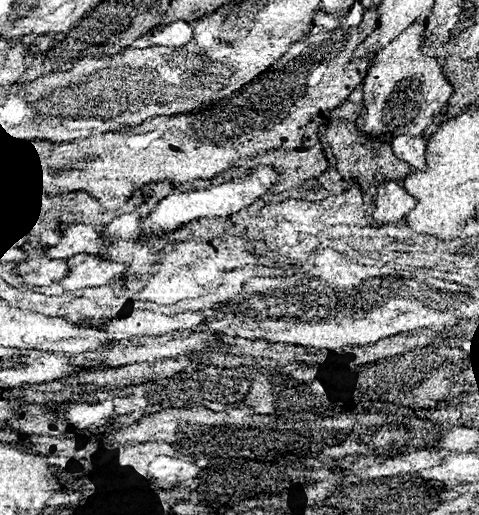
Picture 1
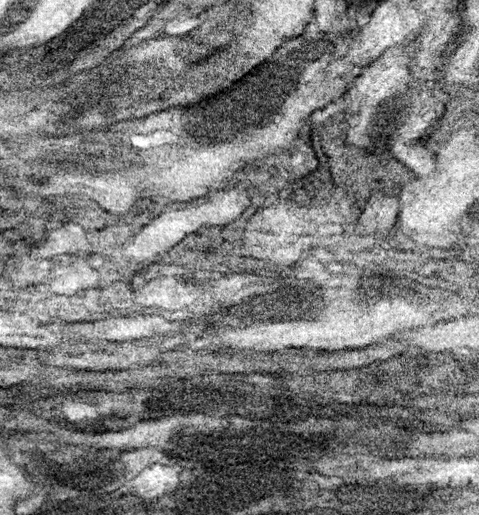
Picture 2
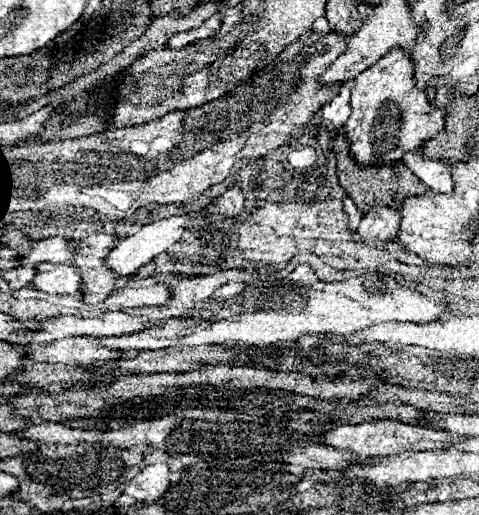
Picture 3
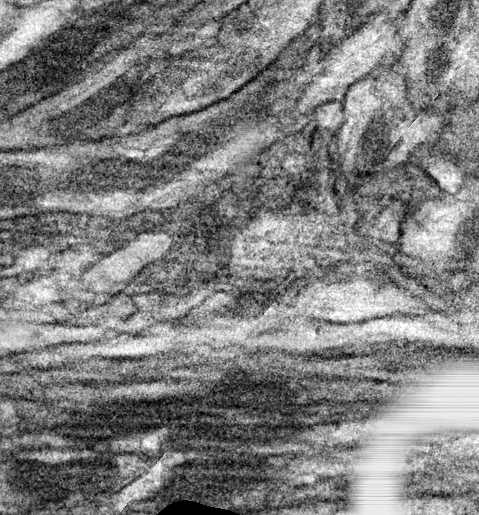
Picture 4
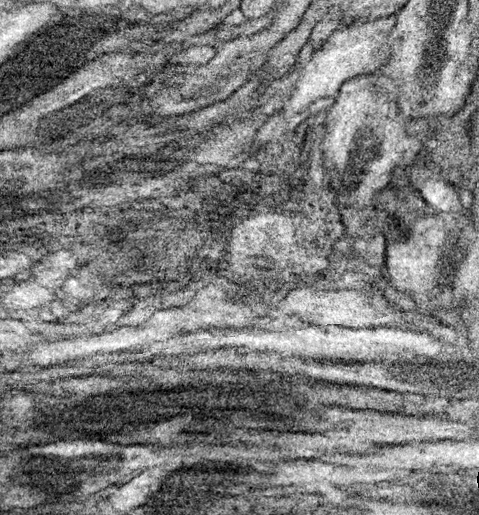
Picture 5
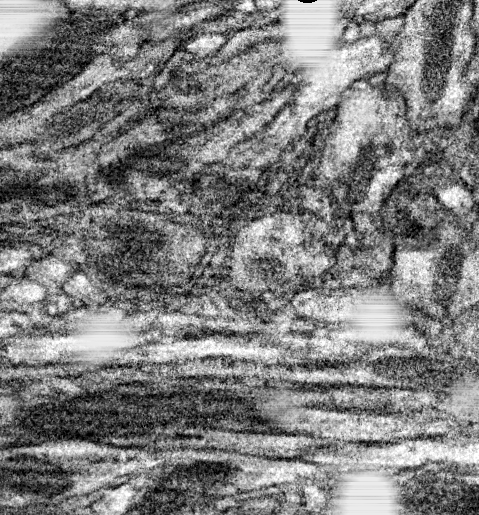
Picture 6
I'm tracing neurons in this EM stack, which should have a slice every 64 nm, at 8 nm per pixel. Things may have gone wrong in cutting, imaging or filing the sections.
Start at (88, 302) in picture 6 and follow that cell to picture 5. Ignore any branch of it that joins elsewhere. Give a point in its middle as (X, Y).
(86, 282)

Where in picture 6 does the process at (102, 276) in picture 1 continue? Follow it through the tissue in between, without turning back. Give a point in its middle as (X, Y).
(28, 292)

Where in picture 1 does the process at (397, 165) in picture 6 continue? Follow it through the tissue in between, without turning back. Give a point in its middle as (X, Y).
(403, 92)

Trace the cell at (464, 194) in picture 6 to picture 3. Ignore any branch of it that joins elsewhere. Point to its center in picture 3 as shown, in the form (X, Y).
(435, 174)

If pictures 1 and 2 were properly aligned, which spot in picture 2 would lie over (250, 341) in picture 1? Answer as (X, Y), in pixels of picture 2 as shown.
(253, 345)

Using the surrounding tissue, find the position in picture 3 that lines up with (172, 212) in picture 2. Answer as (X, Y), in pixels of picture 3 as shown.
(172, 210)

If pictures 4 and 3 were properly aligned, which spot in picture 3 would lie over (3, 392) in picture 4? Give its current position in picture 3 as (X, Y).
(8, 385)

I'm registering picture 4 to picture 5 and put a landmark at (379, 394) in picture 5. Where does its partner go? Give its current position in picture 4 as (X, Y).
(370, 385)

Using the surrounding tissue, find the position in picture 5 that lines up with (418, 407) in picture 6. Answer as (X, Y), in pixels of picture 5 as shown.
(429, 411)

